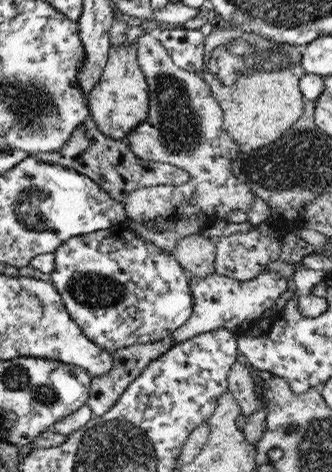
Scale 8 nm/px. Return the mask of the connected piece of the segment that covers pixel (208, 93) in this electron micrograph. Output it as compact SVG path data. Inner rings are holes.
M146 31L146 34L138 38L137 53L141 69L148 79L150 108L146 119L126 137L126 143L140 159L175 165L184 172L188 180L180 186L146 186L131 191L124 203L128 219L134 222L143 222L165 215L178 219L194 215L207 215L210 221L215 219L227 221L231 211L250 209L256 195L250 186L240 181L233 172L233 161L241 153L242 147L233 140L223 126L225 113L222 113L211 87L200 74L174 65L173 58L160 43L154 31Z

